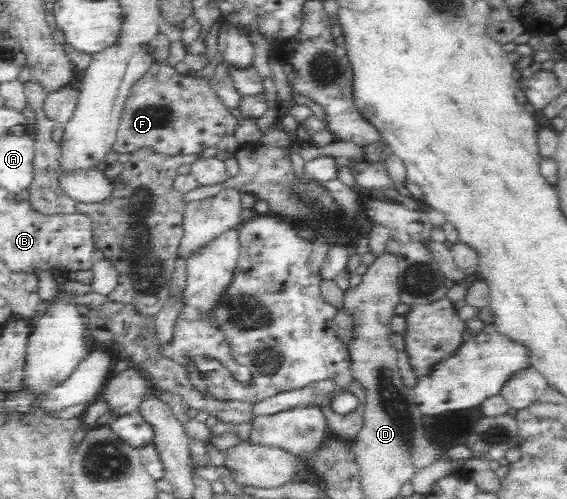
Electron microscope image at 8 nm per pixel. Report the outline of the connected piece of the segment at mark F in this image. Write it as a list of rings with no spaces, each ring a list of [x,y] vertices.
[[[153,62],[151,68],[131,87],[120,114],[112,150],[117,154],[129,154],[147,148],[169,156],[199,153],[206,147],[215,147],[226,135],[235,135],[238,123],[233,111],[216,95],[209,81],[189,73],[179,74],[169,62]]]

